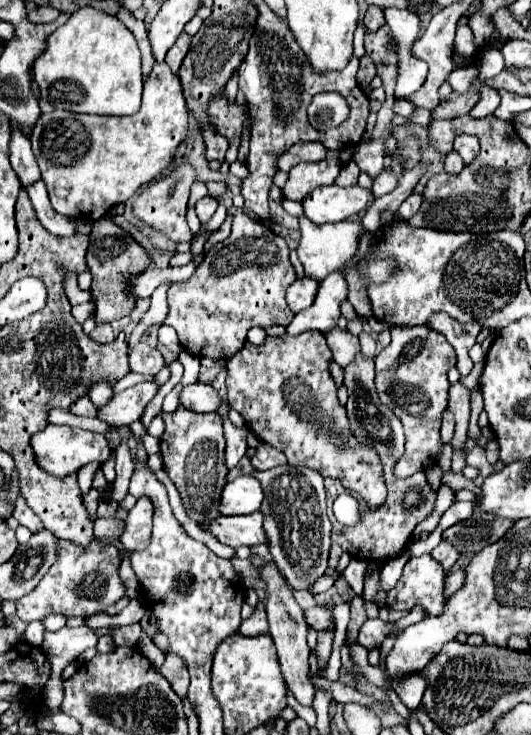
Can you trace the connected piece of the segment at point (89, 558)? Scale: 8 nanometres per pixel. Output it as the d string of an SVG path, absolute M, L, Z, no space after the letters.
M59 540L59 560L49 574L37 584L37 588L17 600L17 616L25 622L43 620L49 614L63 616L93 616L125 596L125 588L119 580L119 554L115 546L101 546L95 540L83 548L67 540Z

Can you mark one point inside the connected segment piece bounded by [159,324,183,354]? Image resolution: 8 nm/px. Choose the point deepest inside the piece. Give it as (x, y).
(168, 336)

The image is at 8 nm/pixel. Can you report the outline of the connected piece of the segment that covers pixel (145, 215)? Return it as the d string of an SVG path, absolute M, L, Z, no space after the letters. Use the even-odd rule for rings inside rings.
M179 164L171 172L167 172L161 178L149 182L139 192L139 196L133 202L133 214L135 214L135 218L141 220L145 226L161 232L165 238L169 238L173 242L189 242L193 238L193 234L191 234L191 230L187 226L185 214L187 214L189 188L191 188L193 180L195 180L195 168L191 164ZM171 186L175 186L175 190L173 190L171 196L167 196L167 192L169 192Z

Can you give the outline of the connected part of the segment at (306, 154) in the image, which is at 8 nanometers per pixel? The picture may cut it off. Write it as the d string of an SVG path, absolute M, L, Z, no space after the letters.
M299 142L297 146L291 146L289 150L285 150L285 154L277 158L277 166L279 170L287 172L297 162L319 162L325 158L325 154L327 148L321 142Z

